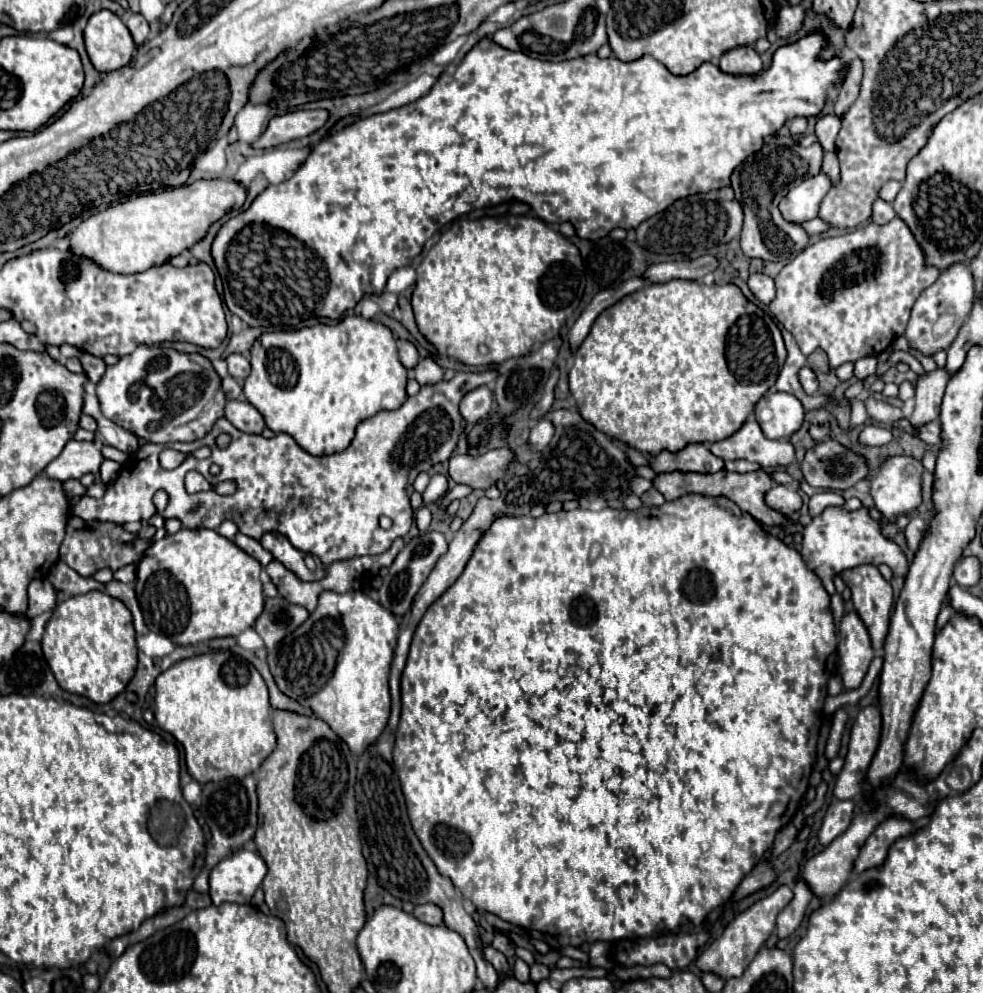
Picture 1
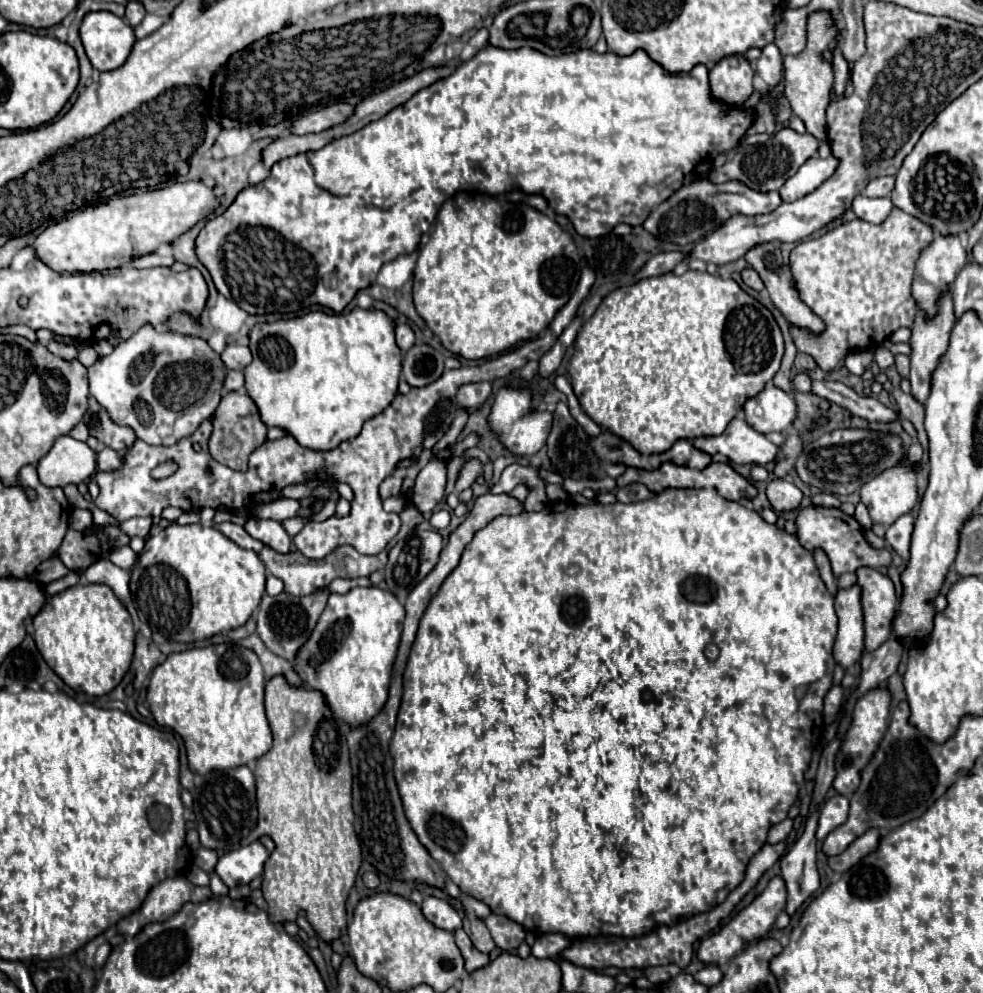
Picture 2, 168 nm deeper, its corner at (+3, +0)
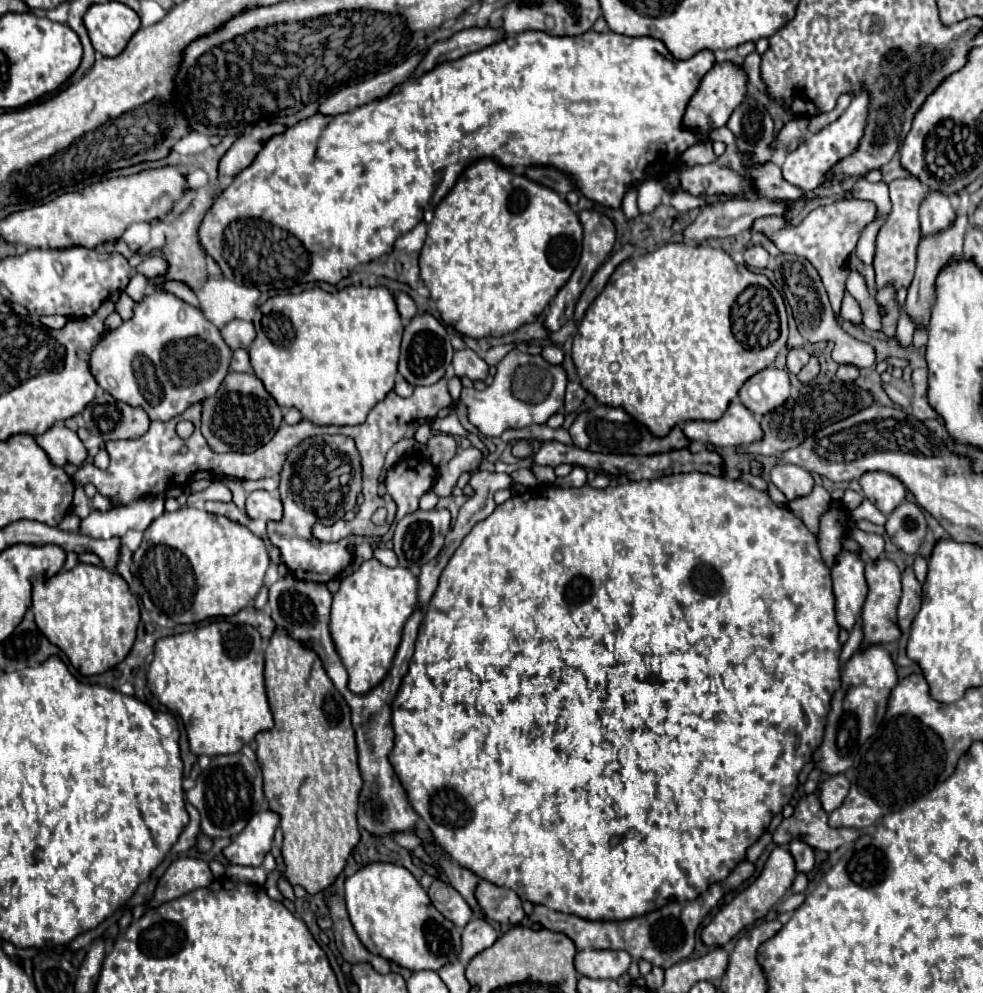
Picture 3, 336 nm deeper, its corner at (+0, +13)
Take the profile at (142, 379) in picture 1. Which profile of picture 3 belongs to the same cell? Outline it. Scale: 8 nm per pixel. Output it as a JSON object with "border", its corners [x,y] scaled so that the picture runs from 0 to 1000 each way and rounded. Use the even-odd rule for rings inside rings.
{"border":[[[158,293],[137,307],[133,323],[105,337],[91,366],[97,384],[119,404],[145,410],[154,424],[172,424],[192,408],[207,406],[221,396],[233,374],[235,358],[223,331],[200,309],[186,305],[176,295]]]}

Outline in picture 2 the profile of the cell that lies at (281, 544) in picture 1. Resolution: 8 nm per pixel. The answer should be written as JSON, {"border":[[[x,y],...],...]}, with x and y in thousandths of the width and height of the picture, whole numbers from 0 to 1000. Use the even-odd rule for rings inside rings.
{"border":[[[252,522],[250,528],[248,528],[250,536],[256,540],[256,542],[262,542],[267,544],[271,550],[279,552],[281,556],[295,556],[297,554],[297,544],[295,540],[291,538],[291,534],[287,532],[285,526],[281,524],[267,524],[267,522]]]}

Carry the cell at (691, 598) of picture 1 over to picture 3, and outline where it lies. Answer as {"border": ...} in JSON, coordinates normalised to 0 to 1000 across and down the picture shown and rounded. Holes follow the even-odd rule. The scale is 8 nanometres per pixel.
{"border":[[[691,476],[670,482],[640,484],[617,492],[603,492],[597,488],[589,492],[548,488],[530,498],[522,498],[514,507],[506,509],[506,513],[495,523],[487,525],[479,533],[479,537],[471,543],[463,559],[457,563],[455,571],[451,573],[447,591],[426,631],[422,660],[416,668],[416,676],[410,682],[404,702],[400,706],[402,754],[398,756],[396,764],[410,795],[414,797],[416,809],[420,811],[422,819],[434,829],[445,851],[449,851],[449,855],[453,855],[453,859],[461,863],[461,867],[465,867],[469,873],[481,877],[485,883],[493,887],[502,887],[502,891],[522,895],[530,903],[530,907],[554,911],[569,919],[583,919],[599,927],[634,927],[640,923],[652,923],[656,919],[662,919],[664,915],[672,915],[672,911],[677,911],[677,907],[683,905],[705,907],[713,899],[717,899],[721,891],[738,887],[744,881],[744,877],[758,865],[760,855],[772,845],[776,835],[782,833],[784,825],[792,821],[795,815],[805,807],[807,797],[811,793],[811,780],[815,778],[817,770],[825,764],[827,754],[831,754],[831,750],[835,748],[845,700],[856,690],[854,633],[856,631],[849,623],[845,577],[835,565],[829,539],[801,511],[790,511],[780,496],[766,492],[758,484],[742,484],[738,480],[727,480],[719,476]]]}

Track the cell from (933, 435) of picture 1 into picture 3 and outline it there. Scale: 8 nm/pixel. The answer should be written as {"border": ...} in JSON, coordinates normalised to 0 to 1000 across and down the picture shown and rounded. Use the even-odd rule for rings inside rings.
{"border":[[[825,360],[825,362],[823,362],[823,366],[821,366],[821,368],[815,372],[815,376],[811,378],[811,382],[813,382],[815,386],[823,386],[823,384],[827,384],[833,376],[835,376],[833,362],[831,362],[831,360]]]}

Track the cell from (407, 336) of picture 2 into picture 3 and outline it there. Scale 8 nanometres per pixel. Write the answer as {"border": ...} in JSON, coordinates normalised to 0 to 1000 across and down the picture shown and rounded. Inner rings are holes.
{"border":[[[406,295],[406,297],[402,299],[402,303],[404,303],[404,311],[406,311],[406,315],[408,315],[408,321],[410,321],[412,325],[418,323],[418,321],[424,317],[424,309],[422,309],[422,305],[420,305],[420,301],[418,301],[416,297]]]}

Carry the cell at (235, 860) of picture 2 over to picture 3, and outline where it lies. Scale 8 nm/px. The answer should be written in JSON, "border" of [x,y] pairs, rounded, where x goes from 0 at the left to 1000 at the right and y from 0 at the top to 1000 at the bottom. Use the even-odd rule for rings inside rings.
{"border":[[[266,817],[251,833],[227,855],[229,865],[235,871],[249,871],[249,873],[263,873],[270,861],[276,857],[278,839],[284,831],[284,823],[278,817]]]}

